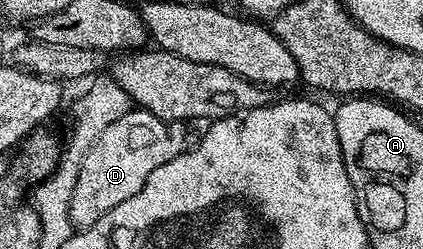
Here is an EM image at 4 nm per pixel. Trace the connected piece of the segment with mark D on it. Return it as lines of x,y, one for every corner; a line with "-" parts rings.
130,110
94,141
92,149
86,153
83,160
79,161
80,173
76,176
76,186
71,192
72,201
68,204
71,223
77,229
83,230
92,227
107,212
114,210
114,206
122,206
122,202
126,202
126,198
134,198
134,194
138,194
138,190
142,190
146,186
150,174
154,174
154,170
158,170
158,166
162,166
177,155
176,140
168,128
171,127
165,121
159,120
152,112

